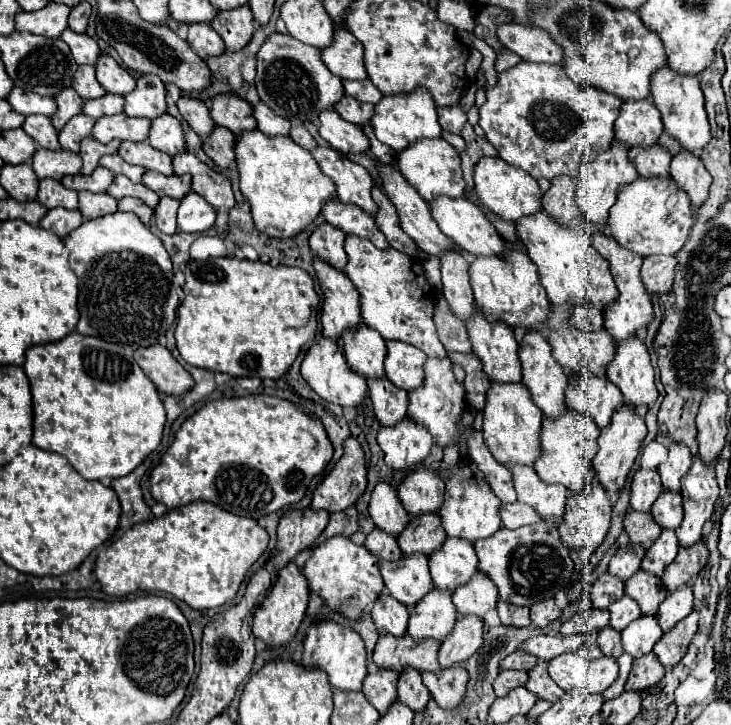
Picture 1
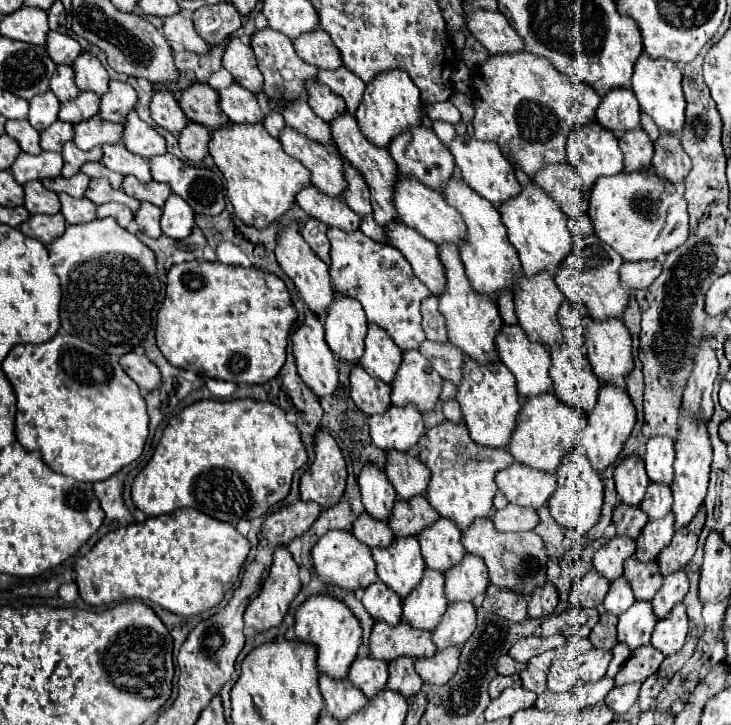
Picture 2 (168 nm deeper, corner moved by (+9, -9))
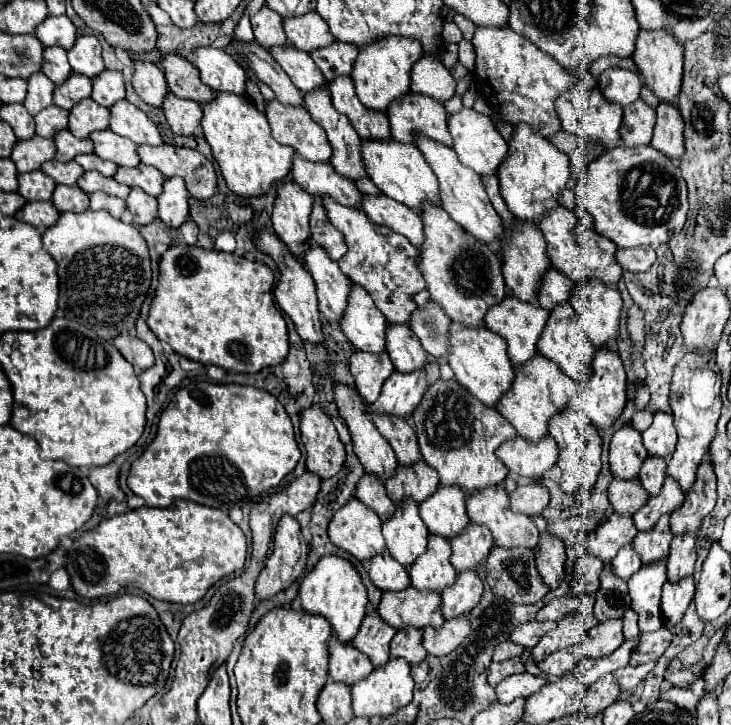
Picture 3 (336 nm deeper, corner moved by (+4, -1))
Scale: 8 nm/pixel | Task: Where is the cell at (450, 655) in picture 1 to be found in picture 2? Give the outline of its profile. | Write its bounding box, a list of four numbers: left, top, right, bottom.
[433,604,477,650]

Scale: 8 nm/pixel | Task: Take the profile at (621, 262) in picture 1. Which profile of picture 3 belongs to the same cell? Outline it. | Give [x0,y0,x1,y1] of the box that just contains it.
[538,206,622,284]

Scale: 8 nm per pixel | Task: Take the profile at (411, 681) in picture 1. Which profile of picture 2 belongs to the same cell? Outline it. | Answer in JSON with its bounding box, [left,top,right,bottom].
[387,658,421,698]

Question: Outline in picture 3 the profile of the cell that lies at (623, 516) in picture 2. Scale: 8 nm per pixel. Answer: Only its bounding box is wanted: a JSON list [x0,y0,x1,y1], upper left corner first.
[608,478,648,516]

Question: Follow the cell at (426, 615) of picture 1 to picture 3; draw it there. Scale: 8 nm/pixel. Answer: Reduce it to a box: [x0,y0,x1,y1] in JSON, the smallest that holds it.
[410,534,456,592]

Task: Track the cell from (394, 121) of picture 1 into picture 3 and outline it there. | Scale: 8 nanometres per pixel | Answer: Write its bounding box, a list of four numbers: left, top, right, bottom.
[352,38,422,112]

